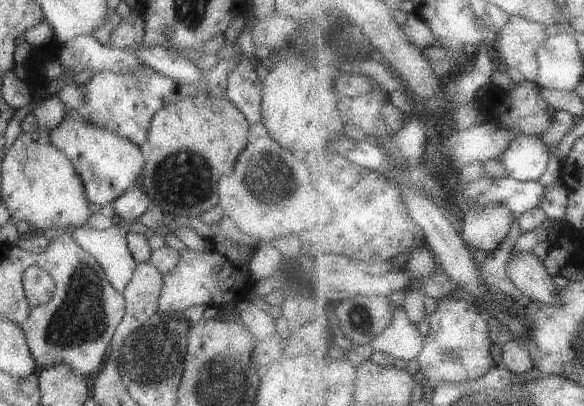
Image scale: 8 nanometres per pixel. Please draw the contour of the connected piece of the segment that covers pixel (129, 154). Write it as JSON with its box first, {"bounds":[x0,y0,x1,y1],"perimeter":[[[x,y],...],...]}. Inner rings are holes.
{"bounds":[47,116,144,204],"perimeter":[[[64,116],[60,124],[56,124],[47,132],[47,136],[48,142],[72,164],[74,172],[80,178],[84,196],[92,204],[113,202],[139,179],[140,170],[144,165],[143,146],[132,146],[132,142],[112,134],[110,130],[96,128],[84,122],[82,118]]]}

